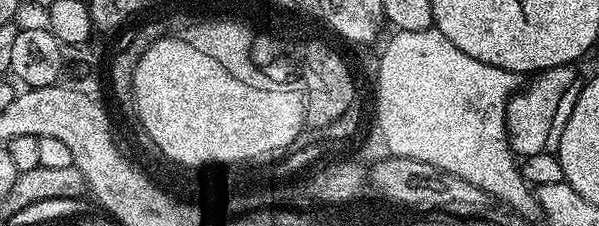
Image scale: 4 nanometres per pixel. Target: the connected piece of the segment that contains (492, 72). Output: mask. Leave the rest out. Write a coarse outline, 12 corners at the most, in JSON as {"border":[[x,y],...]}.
{"border":[[435,26],[396,30],[376,68],[393,157],[523,209],[508,143],[521,77]]}

